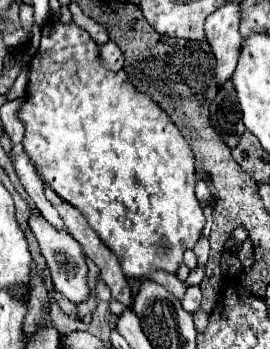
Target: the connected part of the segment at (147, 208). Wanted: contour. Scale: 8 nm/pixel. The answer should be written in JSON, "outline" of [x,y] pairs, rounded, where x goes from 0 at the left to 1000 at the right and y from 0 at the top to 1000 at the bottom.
{"outline":[[[185,60],[156,77],[148,89],[148,135],[133,146],[133,158],[104,175],[104,249],[96,249],[96,289],[89,301],[74,301],[67,312],[67,335],[89,352],[89,398],[81,415],[96,427],[96,444],[111,450],[111,461],[133,479],[133,496],[148,501],[148,513],[193,536],[244,582],[274,587],[289,605],[304,605],[304,616],[319,622],[326,645],[341,645],[341,656],[370,673],[370,685],[415,713],[415,725],[437,736],[452,777],[474,794],[548,794],[563,777],[607,771],[630,782],[652,782],[659,759],[674,754],[674,725],[689,713],[711,713],[726,702],[726,691],[748,673],[756,656],[756,610],[748,593],[719,559],[719,530],[726,530],[726,501],[719,501],[719,433],[704,421],[704,410],[681,398],[681,387],[667,381],[667,370],[637,352],[637,341],[593,312],[585,295],[563,295],[563,284],[548,284],[533,266],[504,261],[489,249],[489,232],[474,226],[474,215],[459,203],[400,203],[370,186],[370,158],[363,158],[363,123],[326,100],[326,89],[311,89],[304,77],[289,77],[281,66],[230,66],[230,60]]]}

